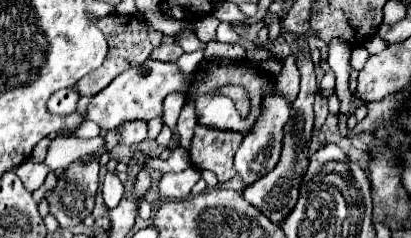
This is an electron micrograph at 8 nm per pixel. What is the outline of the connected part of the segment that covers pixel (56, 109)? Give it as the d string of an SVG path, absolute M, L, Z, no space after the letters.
M64 88L64 90L54 92L50 96L50 100L46 102L46 108L58 116L66 116L66 114L72 114L76 110L78 98L80 98L80 94L76 88Z

